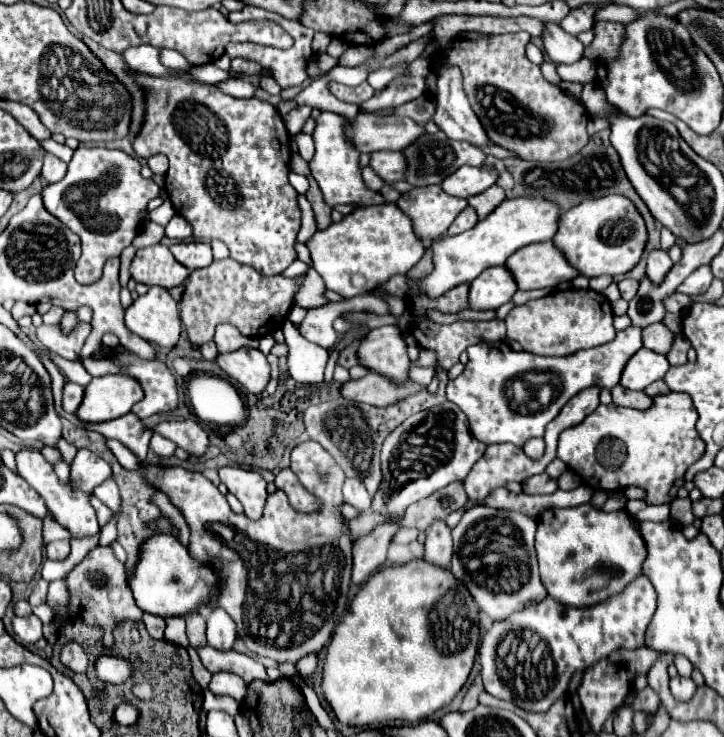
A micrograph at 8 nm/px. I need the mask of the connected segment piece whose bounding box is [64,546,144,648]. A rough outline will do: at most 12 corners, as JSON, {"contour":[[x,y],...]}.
{"contour":[[96,546],[66,574],[68,618],[104,631],[142,620],[125,565]]}

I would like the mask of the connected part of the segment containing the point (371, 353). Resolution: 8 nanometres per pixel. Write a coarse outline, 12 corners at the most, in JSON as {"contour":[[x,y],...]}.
{"contour":[[396,326],[370,330],[358,358],[396,382],[408,378],[408,348]]}

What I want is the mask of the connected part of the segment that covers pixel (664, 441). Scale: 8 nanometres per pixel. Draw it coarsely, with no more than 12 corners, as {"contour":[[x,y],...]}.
{"contour":[[688,394],[598,406],[560,434],[590,488],[646,504],[704,452]]}

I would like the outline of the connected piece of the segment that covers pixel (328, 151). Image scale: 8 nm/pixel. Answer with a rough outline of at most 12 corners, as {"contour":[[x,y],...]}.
{"contour":[[322,112],[310,174],[326,204],[386,202],[366,188],[360,154],[342,124]]}

